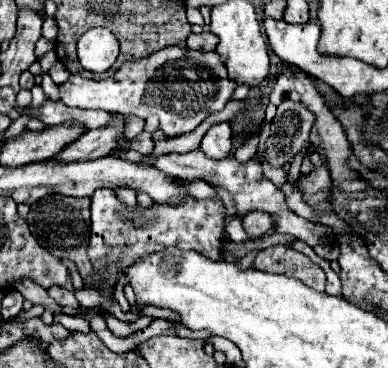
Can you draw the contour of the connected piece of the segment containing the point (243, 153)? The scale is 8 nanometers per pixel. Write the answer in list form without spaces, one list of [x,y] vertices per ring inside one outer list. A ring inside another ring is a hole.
[[[259,136],[248,139],[235,152],[234,156],[239,162],[248,162],[256,154],[258,148]]]

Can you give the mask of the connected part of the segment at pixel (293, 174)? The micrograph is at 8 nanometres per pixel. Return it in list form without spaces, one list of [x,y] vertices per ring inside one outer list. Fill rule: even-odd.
[[[303,149],[297,156],[295,156],[293,162],[290,164],[287,170],[287,181],[291,184],[294,184],[300,176],[300,168],[305,158],[306,153]]]

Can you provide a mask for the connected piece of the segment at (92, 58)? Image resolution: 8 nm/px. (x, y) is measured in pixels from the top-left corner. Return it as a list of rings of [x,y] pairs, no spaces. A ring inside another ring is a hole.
[[[91,28],[79,38],[79,62],[89,72],[107,72],[119,54],[119,42],[107,28]]]

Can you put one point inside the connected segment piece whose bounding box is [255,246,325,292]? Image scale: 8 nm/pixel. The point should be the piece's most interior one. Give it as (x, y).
(278, 260)

